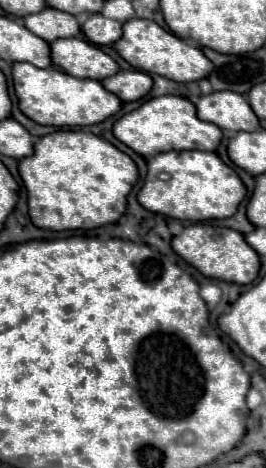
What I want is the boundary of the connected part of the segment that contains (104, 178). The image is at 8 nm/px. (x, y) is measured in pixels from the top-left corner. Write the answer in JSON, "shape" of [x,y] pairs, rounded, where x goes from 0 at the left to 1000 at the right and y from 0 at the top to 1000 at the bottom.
{"shape":[[[214,278],[132,308],[132,329],[71,342],[71,376],[102,402],[109,462],[139,487],[169,491],[342,491],[440,474],[477,444],[477,415],[515,389],[508,346],[402,299],[312,278]]]}

